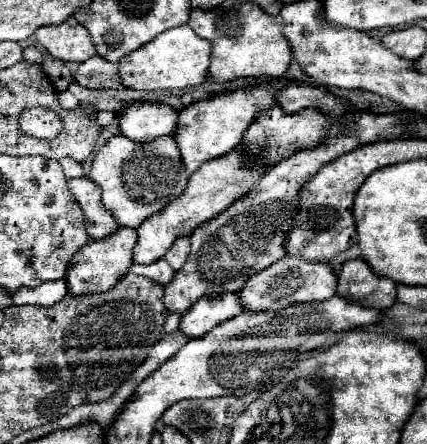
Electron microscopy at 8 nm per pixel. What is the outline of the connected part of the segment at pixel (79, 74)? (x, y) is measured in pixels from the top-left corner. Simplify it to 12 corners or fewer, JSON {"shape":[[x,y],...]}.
{"shape":[[94,55],[80,63],[76,83],[124,89],[116,63]]}

